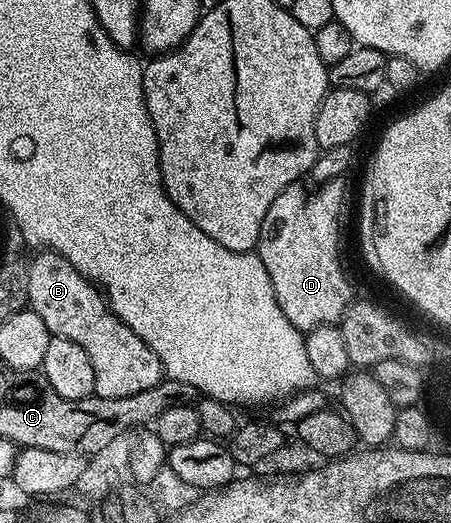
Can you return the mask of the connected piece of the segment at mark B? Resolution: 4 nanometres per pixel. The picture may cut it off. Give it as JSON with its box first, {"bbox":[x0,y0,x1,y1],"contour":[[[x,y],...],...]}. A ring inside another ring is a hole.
{"bbox":[27,249,163,399],"contour":[[[46,249],[40,250],[39,255],[29,262],[29,297],[27,298],[30,310],[45,321],[52,336],[60,335],[69,341],[77,341],[81,349],[85,349],[90,363],[93,365],[93,381],[95,382],[95,395],[101,399],[120,399],[133,397],[133,393],[145,393],[145,389],[153,389],[163,380],[163,366],[129,329],[108,308],[106,298],[102,291],[91,280],[85,278],[63,255]]]}

